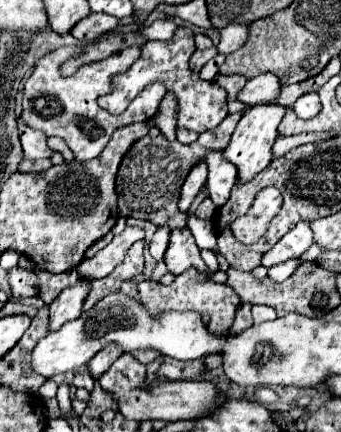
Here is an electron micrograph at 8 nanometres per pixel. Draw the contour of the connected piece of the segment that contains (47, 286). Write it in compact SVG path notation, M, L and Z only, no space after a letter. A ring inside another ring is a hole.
M36 268L35 272L40 281L39 297L46 305L53 302L63 289L74 285L79 279L76 269L61 274L53 274Z

